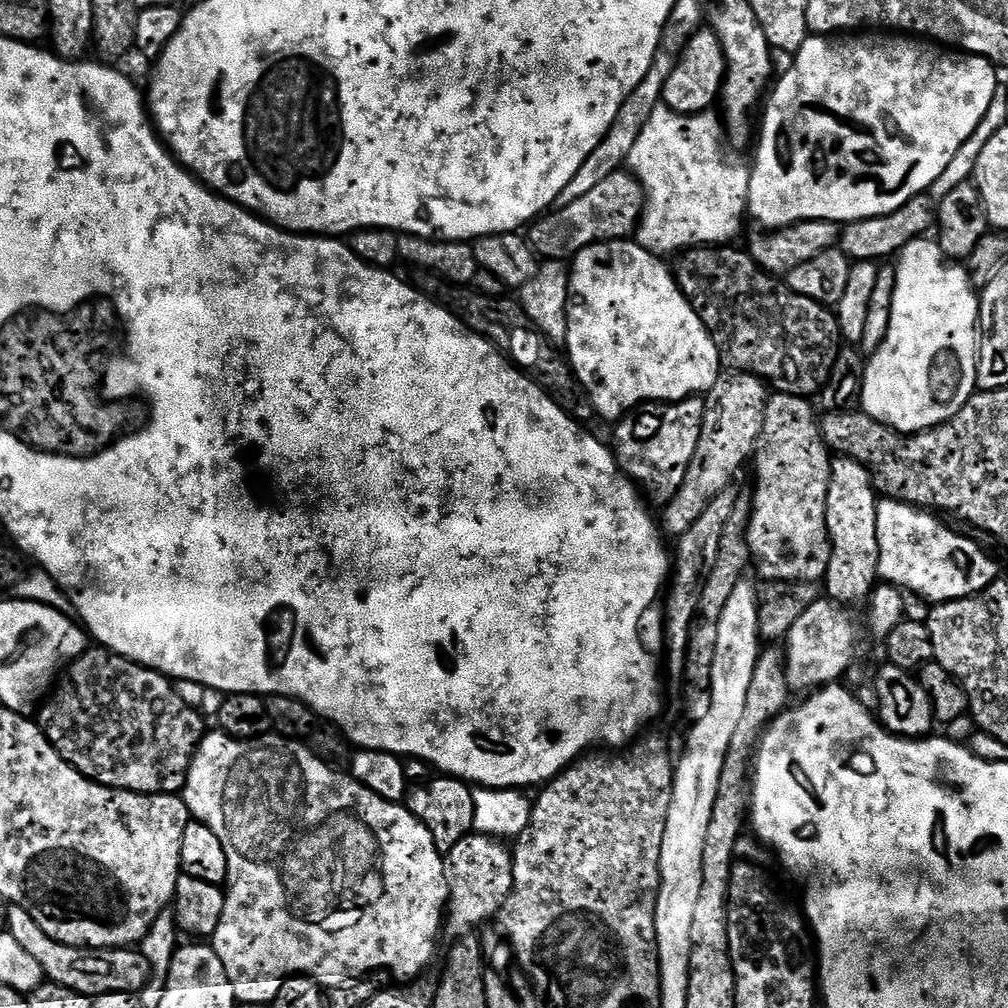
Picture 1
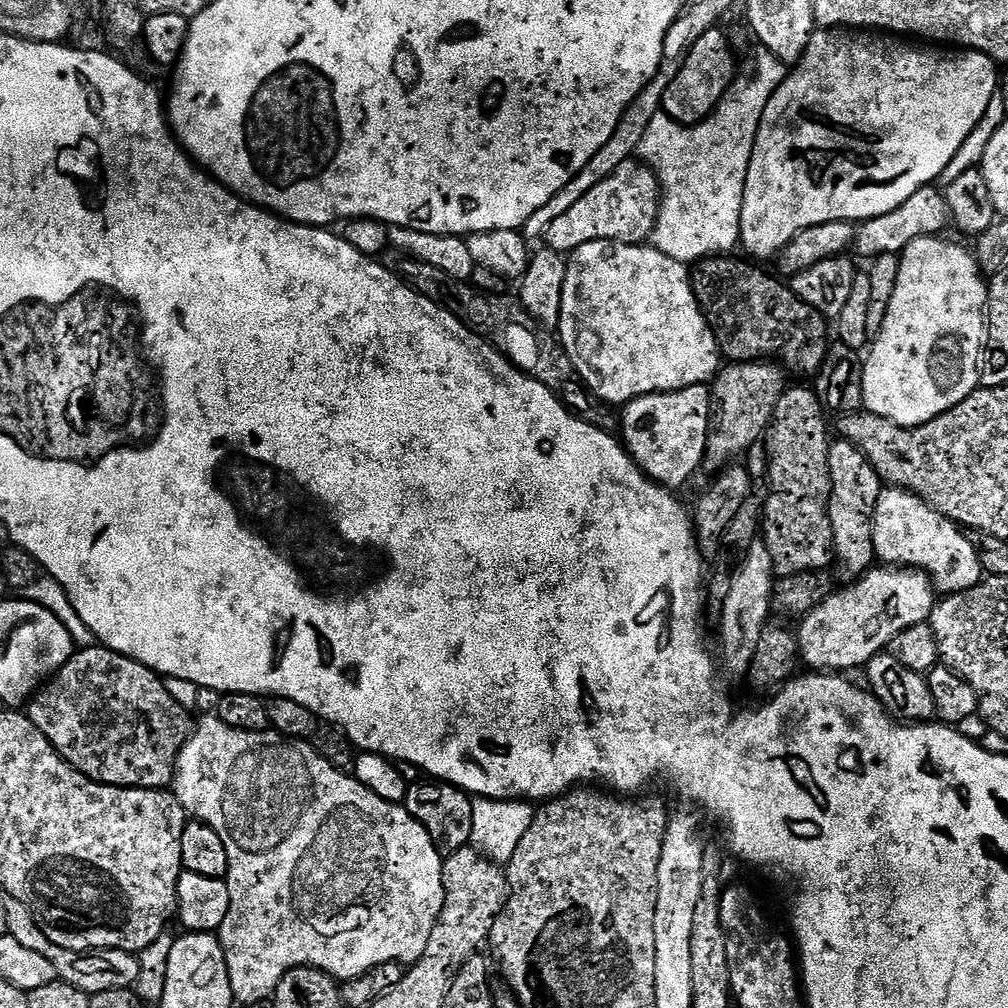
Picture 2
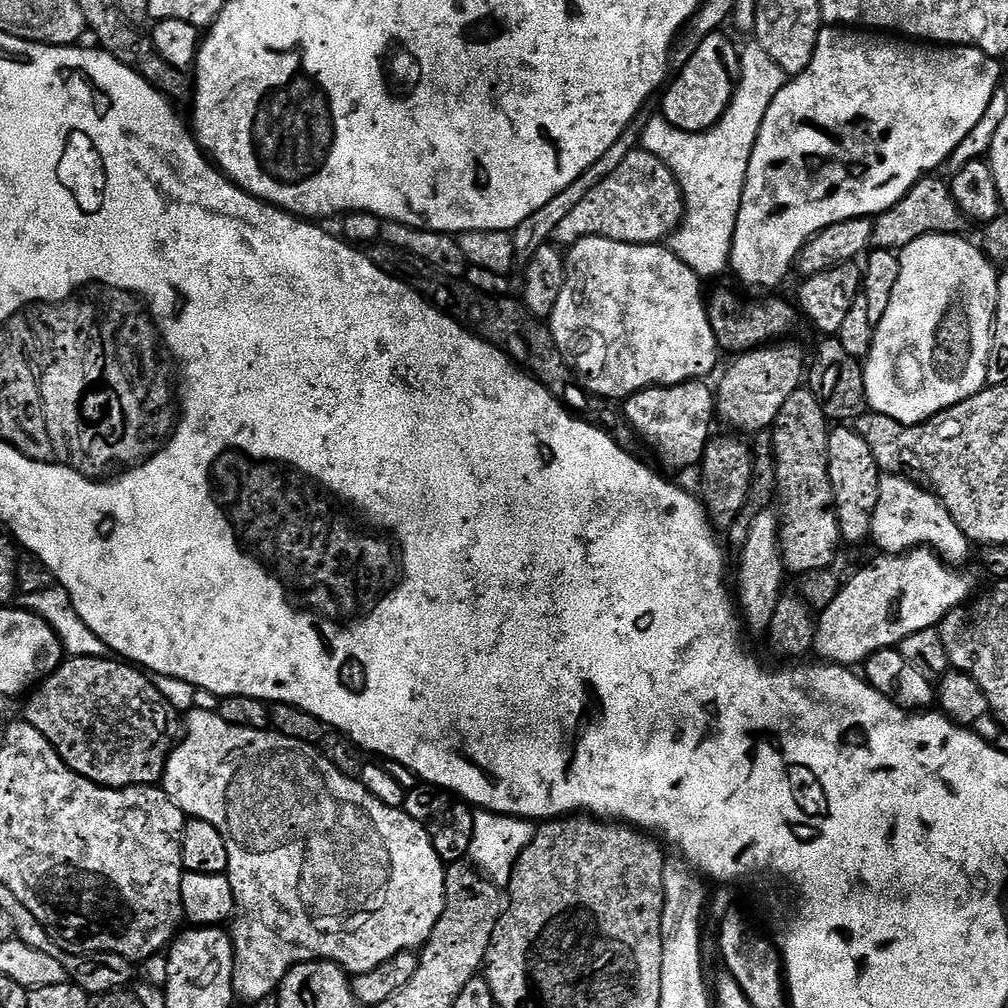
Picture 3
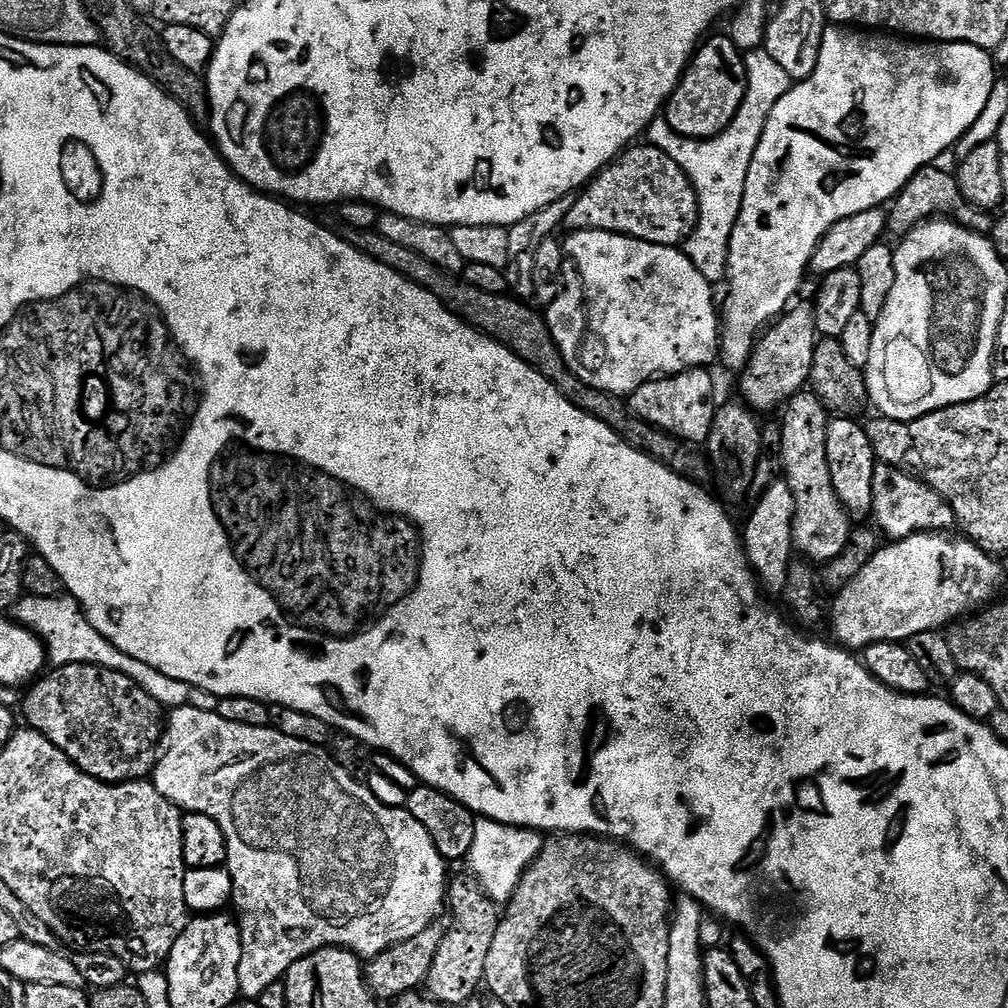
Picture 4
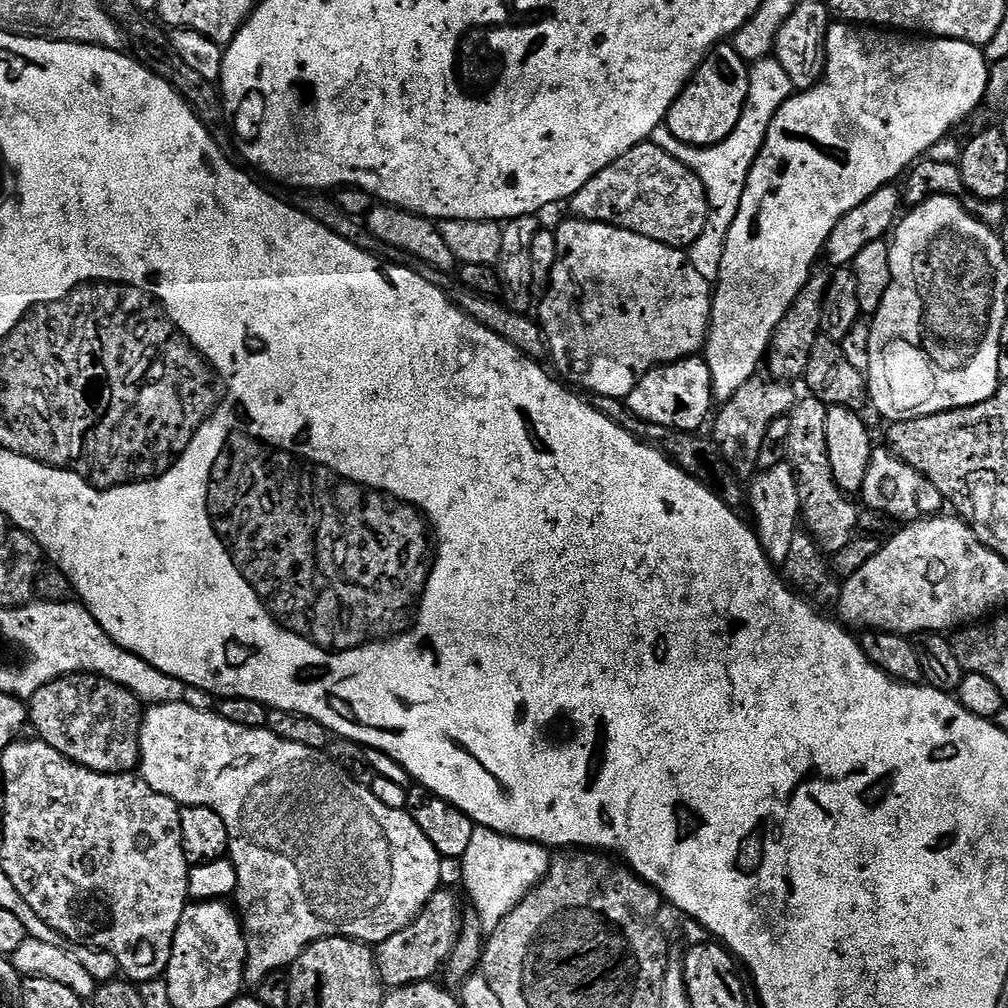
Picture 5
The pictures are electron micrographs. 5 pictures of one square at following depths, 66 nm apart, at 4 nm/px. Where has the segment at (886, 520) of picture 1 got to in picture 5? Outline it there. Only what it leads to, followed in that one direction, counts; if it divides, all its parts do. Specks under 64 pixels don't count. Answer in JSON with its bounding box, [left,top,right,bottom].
[862,447,945,522]

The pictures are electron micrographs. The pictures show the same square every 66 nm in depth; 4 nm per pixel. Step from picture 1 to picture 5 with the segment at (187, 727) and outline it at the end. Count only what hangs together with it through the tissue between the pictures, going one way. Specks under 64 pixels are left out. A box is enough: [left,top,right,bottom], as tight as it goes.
[27,672,142,776]

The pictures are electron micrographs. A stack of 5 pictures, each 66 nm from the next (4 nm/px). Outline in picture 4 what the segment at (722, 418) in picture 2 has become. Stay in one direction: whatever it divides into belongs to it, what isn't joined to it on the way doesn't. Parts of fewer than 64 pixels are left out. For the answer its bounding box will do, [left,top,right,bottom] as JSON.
[739,303,818,414]

